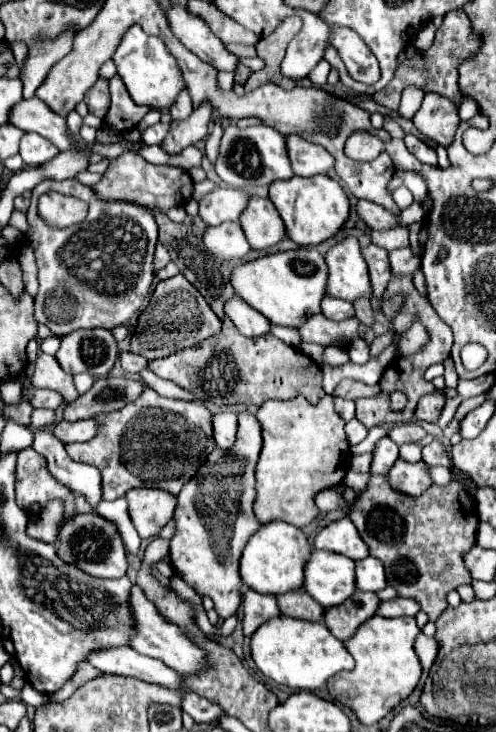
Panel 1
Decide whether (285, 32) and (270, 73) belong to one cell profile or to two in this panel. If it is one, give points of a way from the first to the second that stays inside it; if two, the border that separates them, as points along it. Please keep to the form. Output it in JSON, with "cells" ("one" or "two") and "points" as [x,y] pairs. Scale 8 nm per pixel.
{"cells":"one","points":[[273,53]]}

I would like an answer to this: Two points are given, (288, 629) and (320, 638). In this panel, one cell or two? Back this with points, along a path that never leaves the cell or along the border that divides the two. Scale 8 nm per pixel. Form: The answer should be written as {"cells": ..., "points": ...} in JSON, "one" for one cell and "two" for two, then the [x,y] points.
{"cells":"one","points":[[302,642]]}

